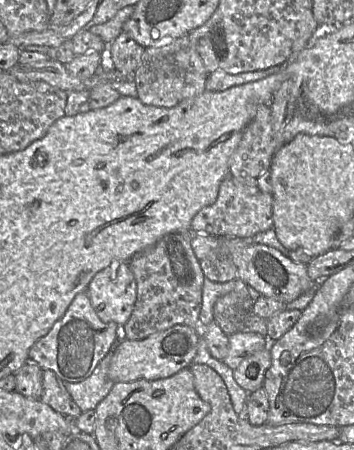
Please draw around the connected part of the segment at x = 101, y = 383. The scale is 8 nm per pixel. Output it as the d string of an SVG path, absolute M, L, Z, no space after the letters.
M111 352L100 361L92 374L83 381L64 382L65 388L82 412L95 410L112 389L114 382L108 376L110 361Z

